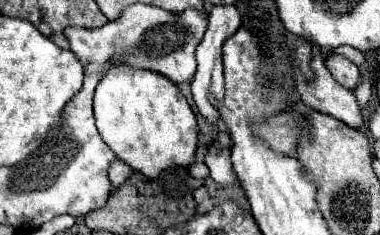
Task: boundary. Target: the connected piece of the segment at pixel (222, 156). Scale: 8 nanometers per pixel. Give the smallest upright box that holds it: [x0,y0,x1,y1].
[204,146,238,188]

